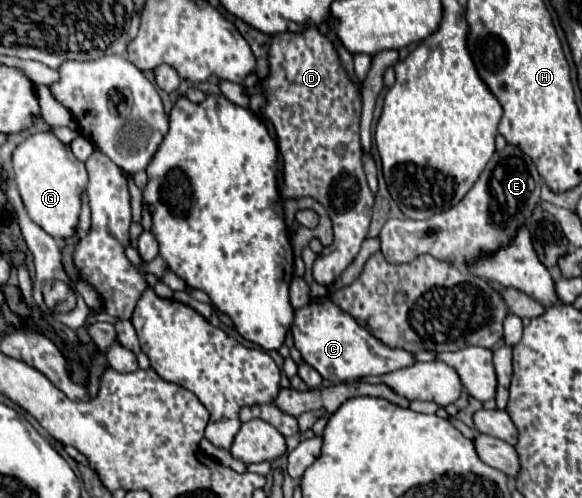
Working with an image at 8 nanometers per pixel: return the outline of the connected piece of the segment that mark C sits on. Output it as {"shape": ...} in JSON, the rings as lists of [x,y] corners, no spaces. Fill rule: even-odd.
{"shape":[[[327,296],[313,298],[313,310],[309,304],[297,310],[297,316],[291,324],[291,334],[295,338],[295,348],[303,356],[303,362],[313,366],[325,380],[333,384],[353,382],[361,376],[383,376],[415,362],[411,352],[381,344],[347,312],[341,312]]]}

